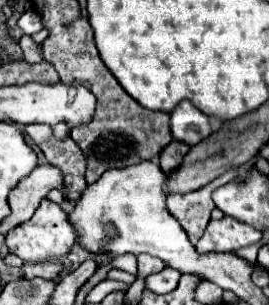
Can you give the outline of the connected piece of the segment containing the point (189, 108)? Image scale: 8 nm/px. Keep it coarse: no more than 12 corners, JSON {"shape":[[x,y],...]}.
{"shape":[[189,101],[171,111],[173,139],[197,145],[211,135],[209,117]]}

